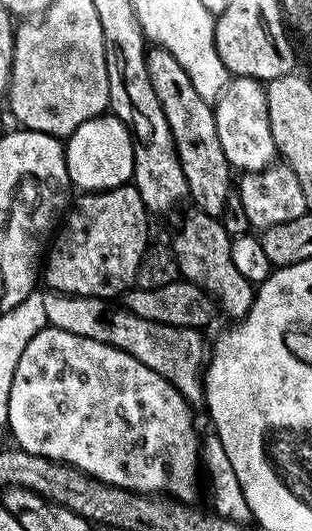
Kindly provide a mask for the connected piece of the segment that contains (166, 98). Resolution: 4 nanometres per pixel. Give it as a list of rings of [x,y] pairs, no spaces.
[[[154,47],[148,53],[148,57],[149,75],[153,77],[153,85],[157,88],[161,104],[165,108],[179,162],[189,183],[188,199],[194,200],[197,203],[194,205],[208,216],[220,217],[231,195],[231,169],[227,162],[227,154],[223,154],[223,145],[219,142],[219,130],[215,126],[213,113],[214,105],[199,98],[195,86],[191,86],[191,78],[187,78],[187,70],[183,70],[183,66],[175,62],[175,58],[166,48]]]

